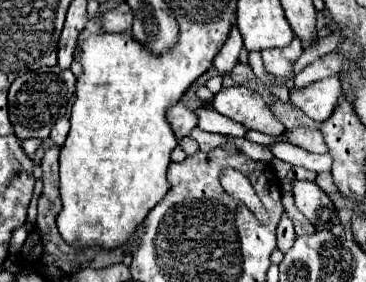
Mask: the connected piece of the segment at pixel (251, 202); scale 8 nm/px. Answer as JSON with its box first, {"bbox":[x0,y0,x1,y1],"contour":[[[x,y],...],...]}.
{"bbox":[220,168,267,223],"contour":[[[227,168],[221,172],[220,183],[229,195],[241,199],[241,201],[257,215],[257,219],[259,219],[261,223],[267,221],[265,209],[263,209],[259,197],[255,195],[255,191],[253,191],[253,187],[251,187],[251,183],[247,177],[237,170]]]}

